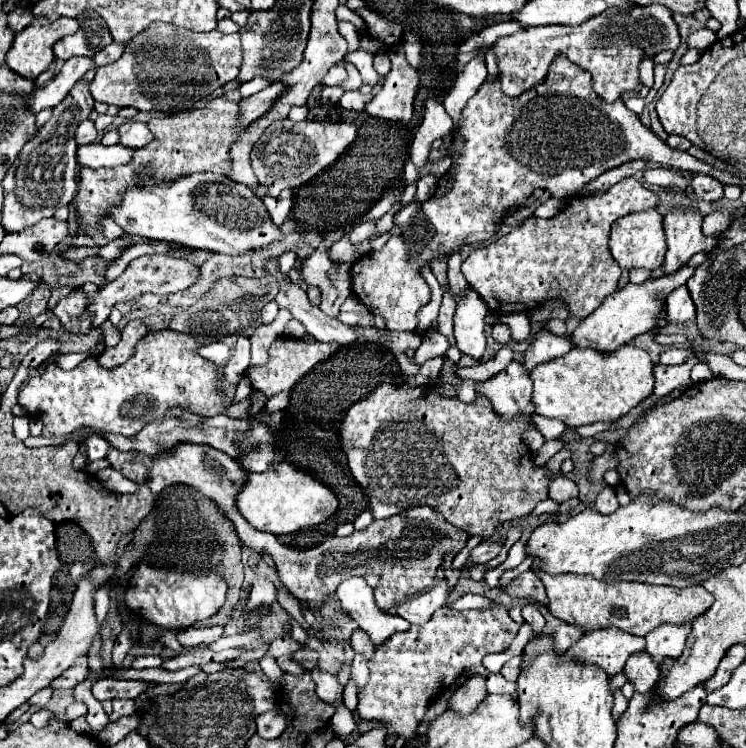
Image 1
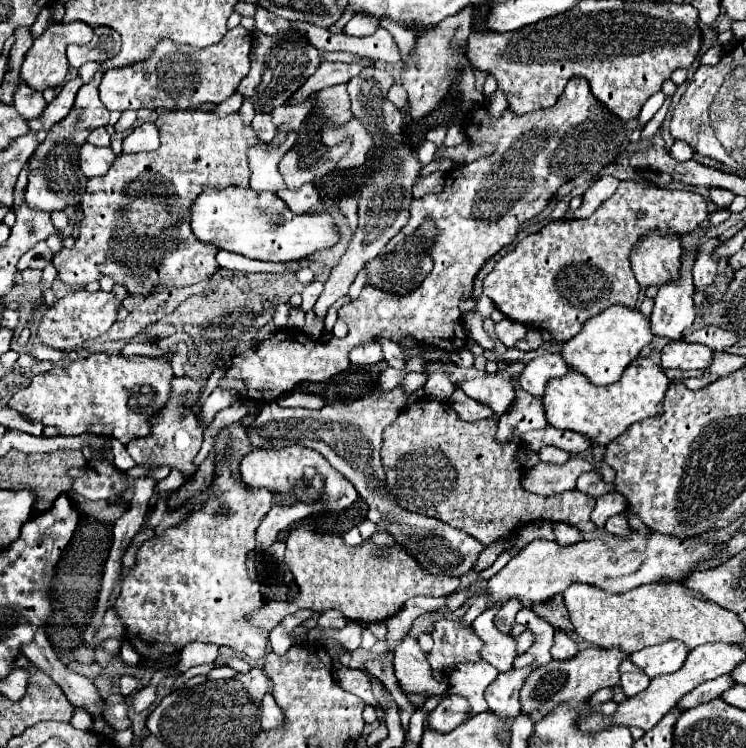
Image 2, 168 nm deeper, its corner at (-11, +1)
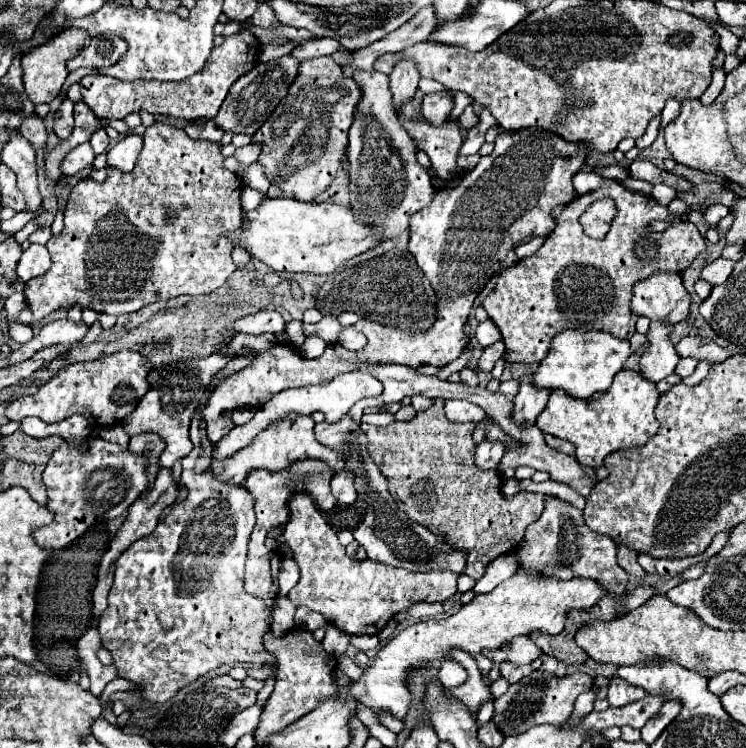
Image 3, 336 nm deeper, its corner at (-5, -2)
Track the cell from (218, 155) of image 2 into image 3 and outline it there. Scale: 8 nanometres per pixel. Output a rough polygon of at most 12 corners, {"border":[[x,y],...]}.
{"border":[[155,123],[73,187],[29,327],[213,293],[237,269],[221,143]]}

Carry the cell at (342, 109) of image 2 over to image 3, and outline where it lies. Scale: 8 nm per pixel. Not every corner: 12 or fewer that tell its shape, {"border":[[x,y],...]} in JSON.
{"border":[[331,57],[299,65],[253,135],[267,197],[315,201],[361,99]]}

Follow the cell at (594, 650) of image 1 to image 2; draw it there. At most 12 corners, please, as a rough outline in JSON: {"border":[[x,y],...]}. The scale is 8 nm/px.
{"border":[[621,648],[539,666],[521,694],[533,722],[619,684]]}

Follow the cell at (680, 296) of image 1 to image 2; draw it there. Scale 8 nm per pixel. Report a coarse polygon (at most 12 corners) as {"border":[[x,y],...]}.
{"border":[[721,240],[703,242],[693,270],[695,292],[703,292],[717,276],[711,252]]}

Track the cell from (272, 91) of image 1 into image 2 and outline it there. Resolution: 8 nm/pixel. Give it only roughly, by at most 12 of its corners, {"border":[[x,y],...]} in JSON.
{"border":[[321,62],[287,102],[297,104],[321,88],[349,82],[365,62]]}

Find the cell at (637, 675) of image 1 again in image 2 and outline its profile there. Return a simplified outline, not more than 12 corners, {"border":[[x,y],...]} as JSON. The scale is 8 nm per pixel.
{"border":[[629,658],[621,664],[621,688],[627,696],[643,692],[651,678]]}

